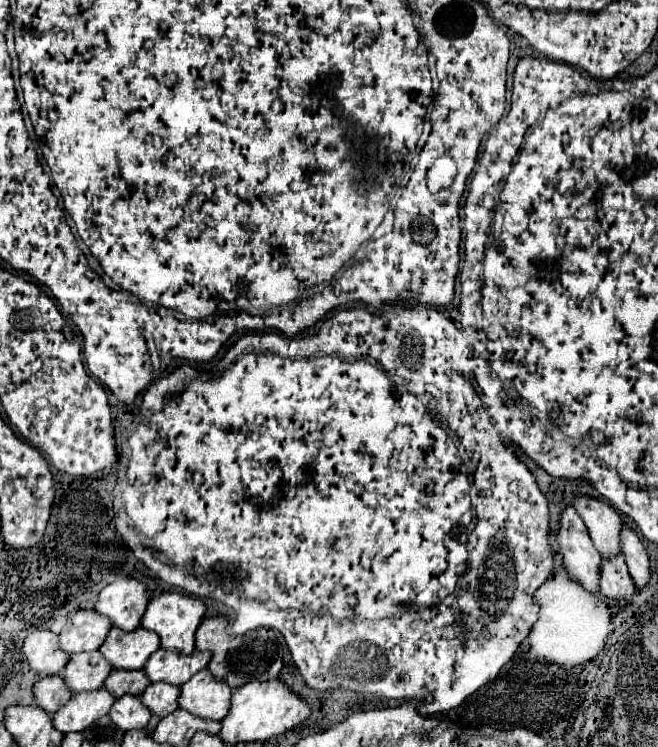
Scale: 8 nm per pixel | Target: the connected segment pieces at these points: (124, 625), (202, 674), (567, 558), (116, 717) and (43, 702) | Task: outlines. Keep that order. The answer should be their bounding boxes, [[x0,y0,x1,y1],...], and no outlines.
[[95,579,149,631],[179,669,231,721],[557,505,601,589],[109,695,149,731],[33,675,71,715]]

